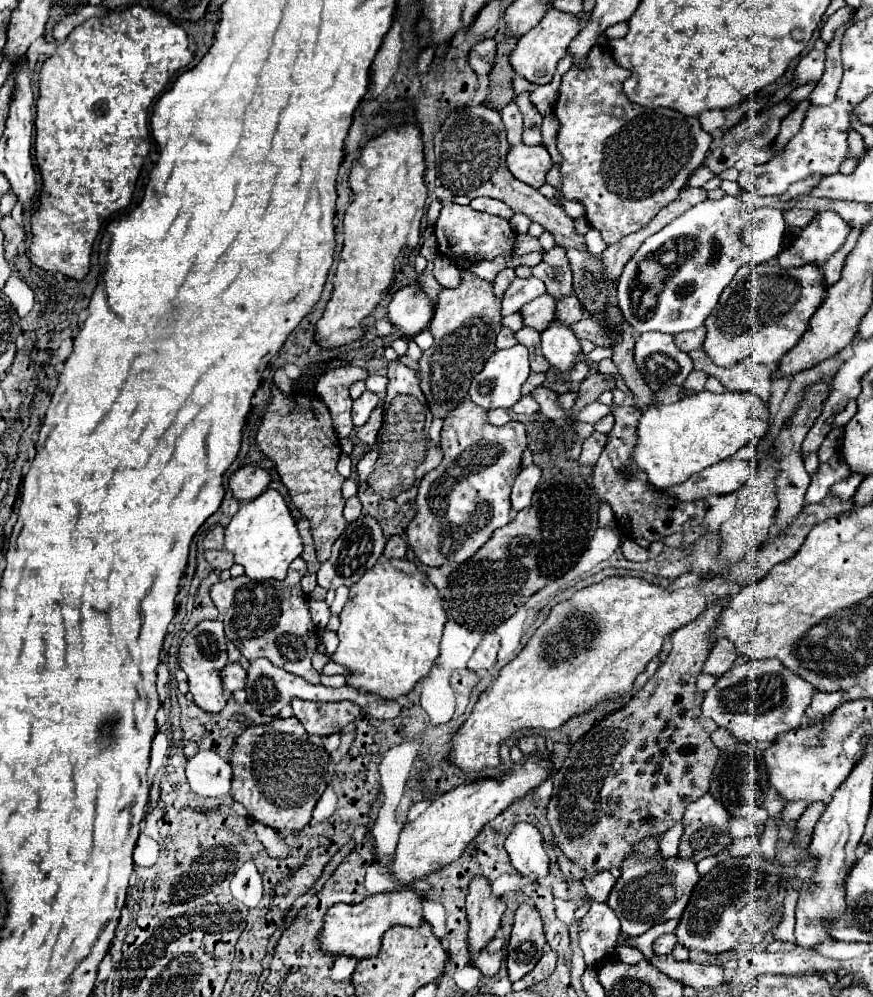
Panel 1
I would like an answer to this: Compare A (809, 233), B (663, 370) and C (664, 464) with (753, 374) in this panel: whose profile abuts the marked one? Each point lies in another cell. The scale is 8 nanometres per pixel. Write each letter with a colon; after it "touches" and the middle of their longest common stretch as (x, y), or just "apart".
A: apart
B: touches (691, 359)
C: touches (750, 392)

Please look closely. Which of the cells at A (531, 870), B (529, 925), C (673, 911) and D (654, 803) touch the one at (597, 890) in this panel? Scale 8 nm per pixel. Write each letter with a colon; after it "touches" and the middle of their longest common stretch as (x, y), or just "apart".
A: apart
B: apart
C: touches (610, 891)
D: touches (598, 871)

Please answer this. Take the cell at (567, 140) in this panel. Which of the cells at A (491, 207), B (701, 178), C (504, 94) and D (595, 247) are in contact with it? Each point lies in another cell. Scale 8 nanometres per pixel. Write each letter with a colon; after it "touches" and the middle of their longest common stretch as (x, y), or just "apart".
A: apart
B: touches (692, 173)
C: apart
D: touches (600, 234)

